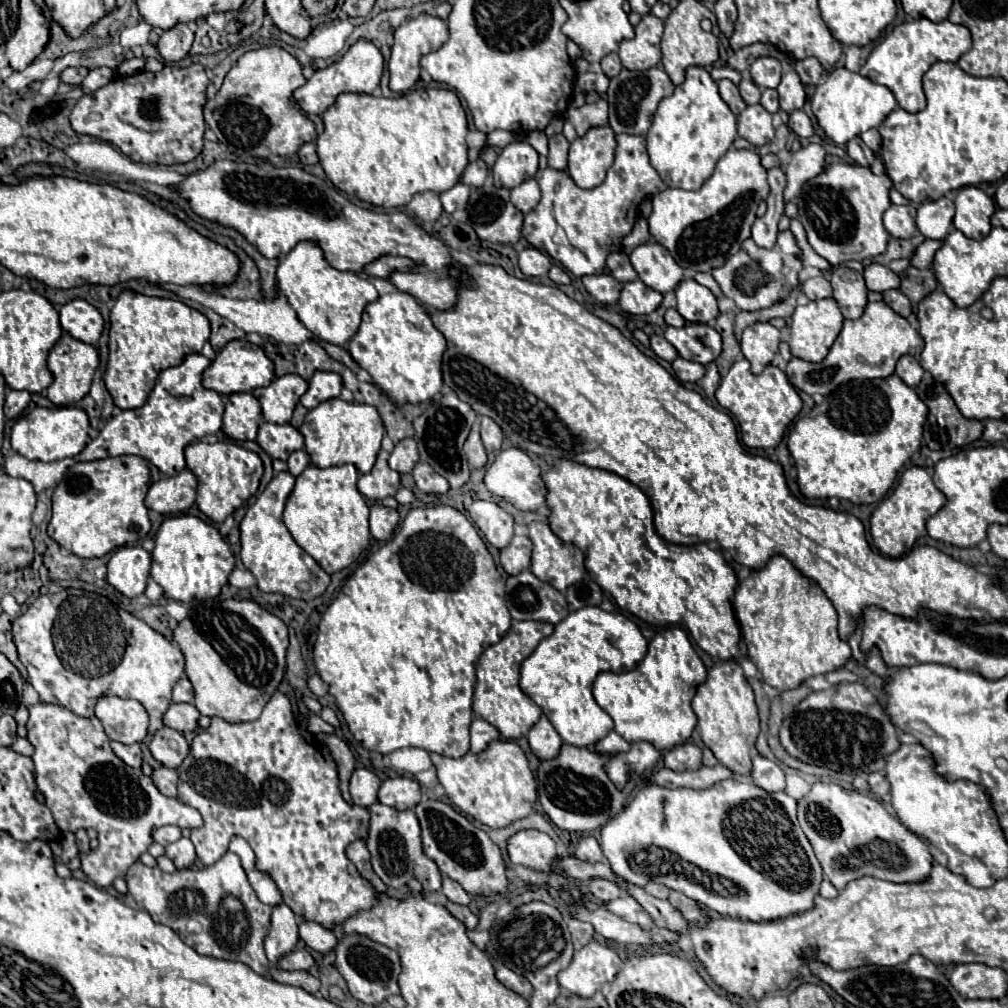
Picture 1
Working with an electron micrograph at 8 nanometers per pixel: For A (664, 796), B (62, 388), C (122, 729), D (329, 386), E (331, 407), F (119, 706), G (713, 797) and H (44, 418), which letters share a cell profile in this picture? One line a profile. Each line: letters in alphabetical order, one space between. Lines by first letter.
A G
B
C F
D
E
H

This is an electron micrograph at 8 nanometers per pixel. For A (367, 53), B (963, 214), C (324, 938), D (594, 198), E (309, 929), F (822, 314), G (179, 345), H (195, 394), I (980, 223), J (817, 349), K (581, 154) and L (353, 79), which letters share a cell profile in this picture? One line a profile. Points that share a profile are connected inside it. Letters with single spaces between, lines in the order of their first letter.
A L
B I
C E
D
F J
G
H
K

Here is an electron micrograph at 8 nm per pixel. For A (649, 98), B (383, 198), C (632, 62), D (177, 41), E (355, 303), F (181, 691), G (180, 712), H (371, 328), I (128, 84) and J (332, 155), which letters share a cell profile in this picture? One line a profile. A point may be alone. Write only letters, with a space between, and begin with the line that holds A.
A
B J
C
D
E
F
G
H
I

